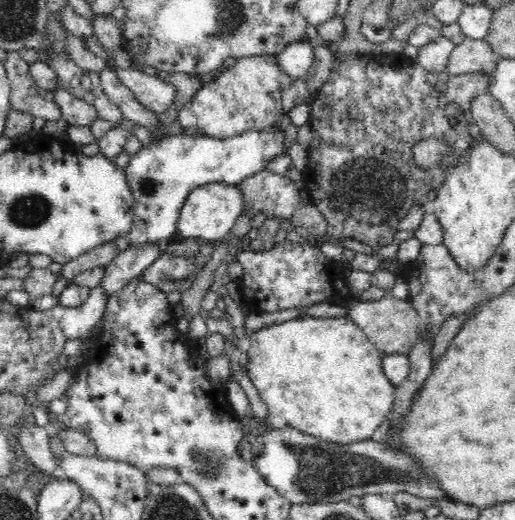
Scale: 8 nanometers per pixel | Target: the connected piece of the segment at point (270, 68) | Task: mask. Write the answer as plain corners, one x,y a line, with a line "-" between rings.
277,54
240,58
233,67
208,77
205,85
178,111
178,119
187,131
221,140
249,130
263,131
284,114
281,97
295,81
278,65

